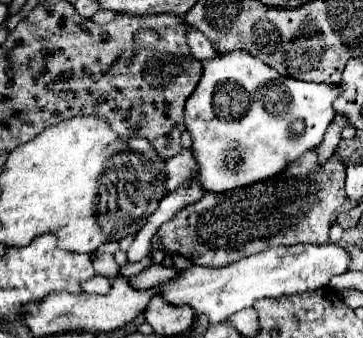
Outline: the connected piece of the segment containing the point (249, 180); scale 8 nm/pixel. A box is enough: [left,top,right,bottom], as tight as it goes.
[184,52,338,194]

